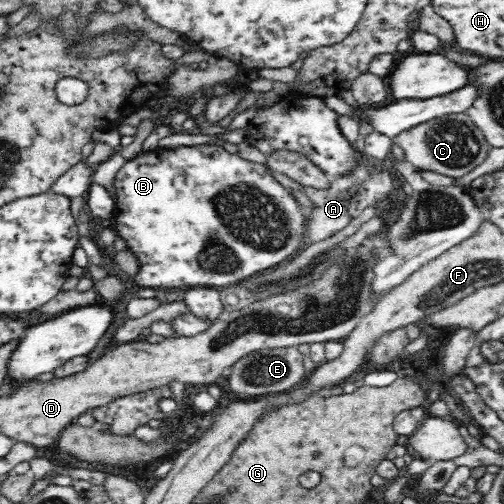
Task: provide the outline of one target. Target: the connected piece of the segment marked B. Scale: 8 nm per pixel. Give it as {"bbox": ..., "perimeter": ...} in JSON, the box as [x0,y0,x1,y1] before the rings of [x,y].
{"bbox":[109,143,306,290],"perimeter":[[[222,143],[181,146],[174,150],[158,146],[152,150],[142,151],[135,157],[128,159],[115,174],[111,193],[114,208],[109,219],[109,228],[114,231],[117,238],[125,240],[125,248],[137,258],[139,267],[134,282],[145,288],[160,290],[160,288],[180,288],[181,286],[225,287],[292,258],[300,251],[300,246],[305,239],[303,235],[306,219],[298,210],[290,191],[272,177],[270,169],[266,165],[252,163],[240,159],[236,154],[229,154]]]}

